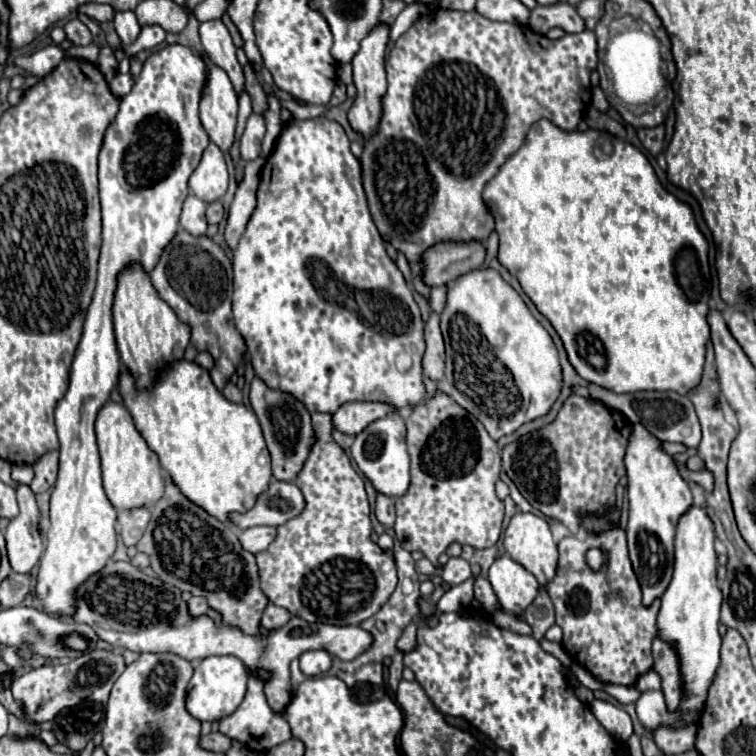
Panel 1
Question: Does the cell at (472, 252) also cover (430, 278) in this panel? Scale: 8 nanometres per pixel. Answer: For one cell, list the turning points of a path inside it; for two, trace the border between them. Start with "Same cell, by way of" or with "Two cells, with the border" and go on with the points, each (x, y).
Same cell, by way of (449, 257)

